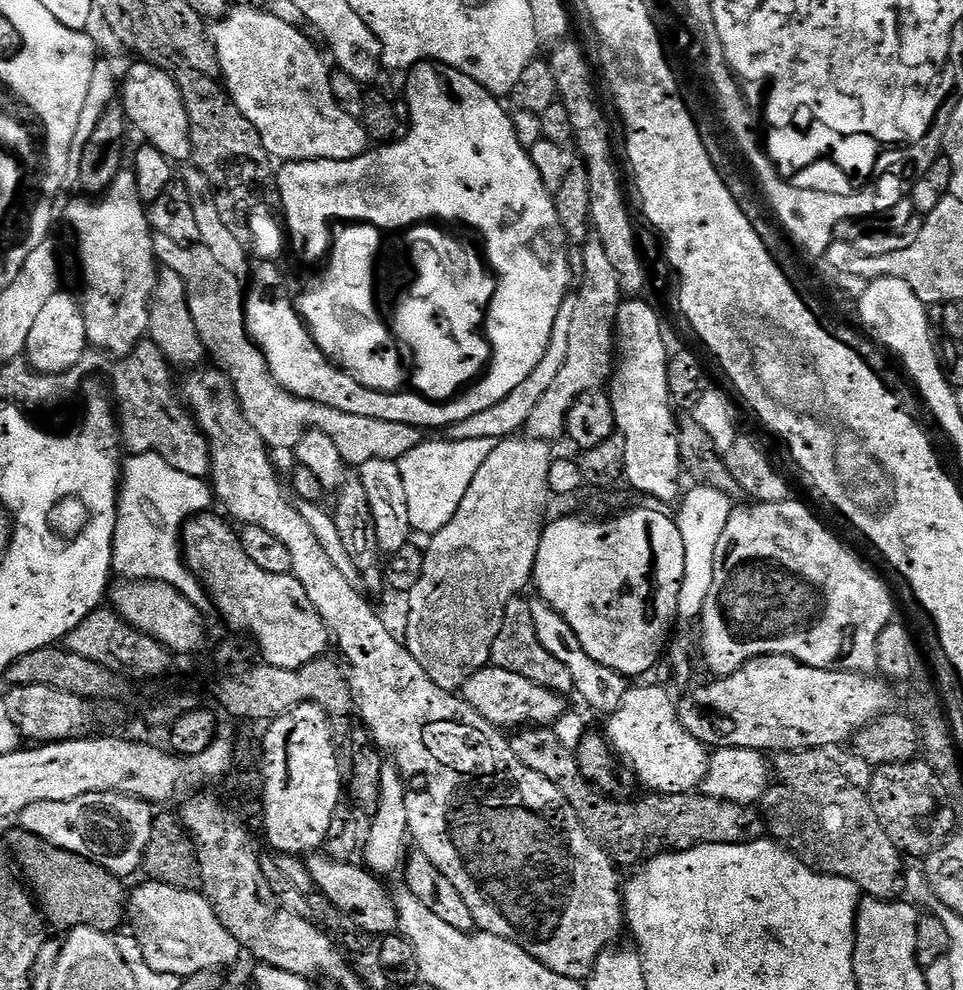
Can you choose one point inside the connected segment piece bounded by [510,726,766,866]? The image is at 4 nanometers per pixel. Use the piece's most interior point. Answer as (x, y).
(628, 830)

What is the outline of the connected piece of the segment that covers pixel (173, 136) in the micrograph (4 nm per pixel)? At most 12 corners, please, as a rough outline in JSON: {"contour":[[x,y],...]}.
{"contour":[[136,62],[122,80],[128,123],[173,162],[192,154],[182,94]]}

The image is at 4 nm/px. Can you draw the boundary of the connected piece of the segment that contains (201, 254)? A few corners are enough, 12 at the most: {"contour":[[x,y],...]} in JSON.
{"contour":[[165,243],[188,312],[258,438],[324,431],[345,465],[399,462],[421,429],[300,400],[248,335],[233,278]]}

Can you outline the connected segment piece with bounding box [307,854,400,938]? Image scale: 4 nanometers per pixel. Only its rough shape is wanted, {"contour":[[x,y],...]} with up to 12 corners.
{"contour":[[323,854],[308,876],[361,932],[383,938],[400,919],[367,867]]}

